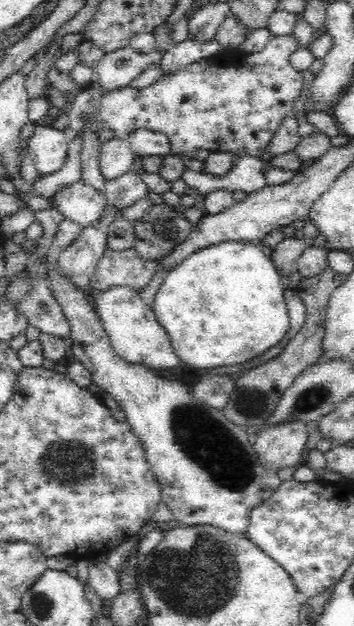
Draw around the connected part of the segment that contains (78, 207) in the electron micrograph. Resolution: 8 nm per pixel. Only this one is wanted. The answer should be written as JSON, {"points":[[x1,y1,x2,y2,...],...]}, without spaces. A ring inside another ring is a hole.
{"points":[[83,181,73,183,71,187,55,195,52,202,65,217,84,228,99,225,109,209,104,193]]}

